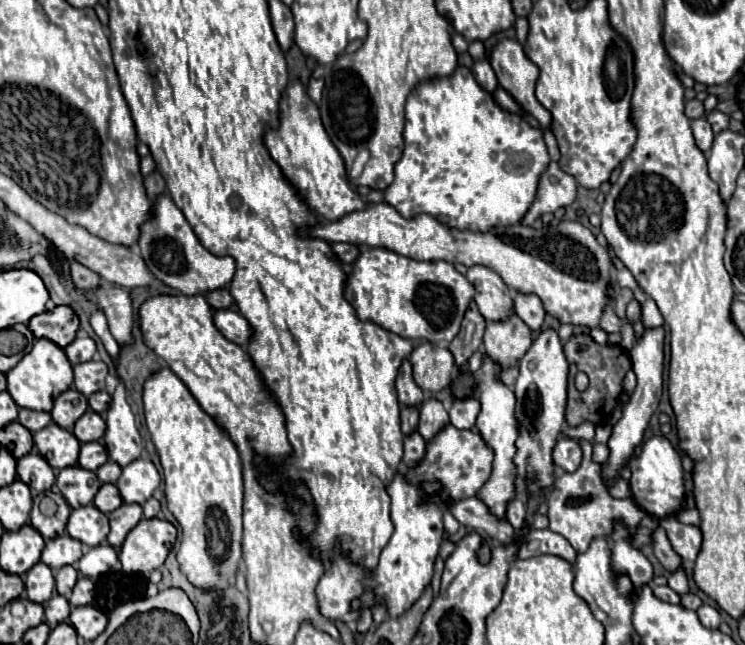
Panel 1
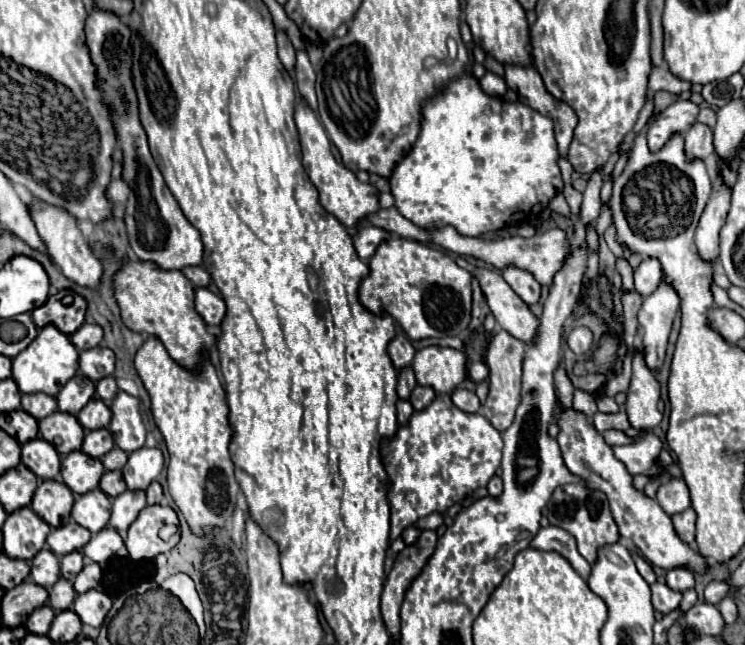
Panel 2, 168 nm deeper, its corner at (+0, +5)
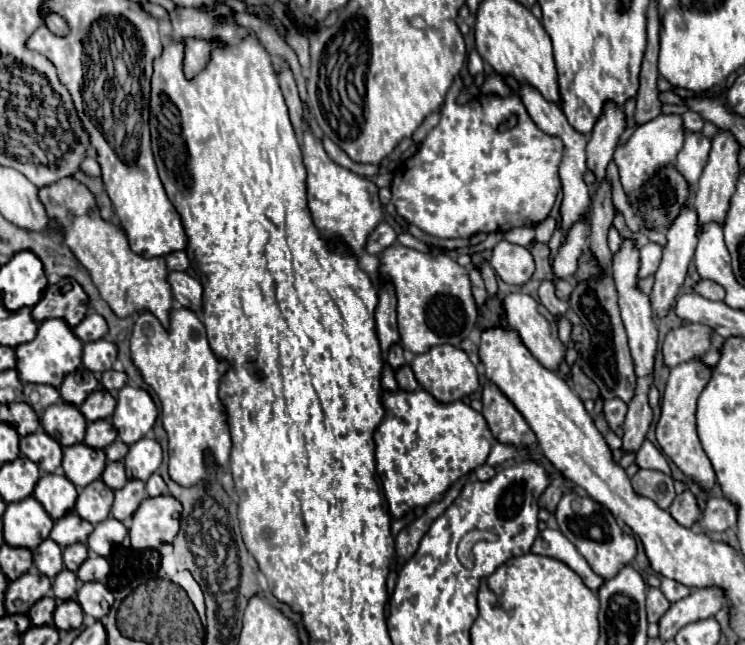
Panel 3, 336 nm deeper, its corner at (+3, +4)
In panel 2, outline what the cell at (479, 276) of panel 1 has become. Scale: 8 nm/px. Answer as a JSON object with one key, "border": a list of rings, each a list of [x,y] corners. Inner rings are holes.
{"border":[[[473,268],[471,274],[479,280],[487,298],[487,306],[493,312],[497,324],[511,336],[529,342],[537,328],[537,318],[531,314],[529,306],[511,290],[499,272],[489,268]]]}

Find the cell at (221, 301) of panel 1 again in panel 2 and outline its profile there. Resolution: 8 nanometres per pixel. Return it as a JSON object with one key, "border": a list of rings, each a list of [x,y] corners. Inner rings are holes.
{"border":[[[189,266],[189,268],[185,268],[183,270],[183,274],[197,286],[197,288],[209,288],[211,286],[211,274],[205,270],[205,268],[201,268],[201,266]]]}

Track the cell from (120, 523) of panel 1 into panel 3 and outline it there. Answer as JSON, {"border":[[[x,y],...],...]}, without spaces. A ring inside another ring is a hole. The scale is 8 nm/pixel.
{"border":[[[130,479],[120,491],[116,491],[112,515],[122,523],[128,521],[140,507],[144,497],[146,497],[146,483],[140,479]]]}

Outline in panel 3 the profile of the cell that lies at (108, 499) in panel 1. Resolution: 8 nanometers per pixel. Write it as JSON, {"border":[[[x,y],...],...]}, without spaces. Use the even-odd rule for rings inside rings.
{"border":[[[108,463],[104,473],[102,473],[102,481],[110,487],[110,489],[120,489],[126,485],[128,477],[126,477],[126,471],[124,471],[124,463]]]}

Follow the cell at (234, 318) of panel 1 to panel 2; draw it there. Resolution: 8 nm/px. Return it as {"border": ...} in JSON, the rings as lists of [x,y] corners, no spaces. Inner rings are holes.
{"border":[[[195,288],[195,308],[209,326],[221,326],[227,316],[227,306],[221,296],[207,288]]]}

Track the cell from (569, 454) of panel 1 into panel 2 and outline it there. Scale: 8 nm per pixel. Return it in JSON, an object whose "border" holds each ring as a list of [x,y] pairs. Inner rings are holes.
{"border":[[[559,410],[557,414],[559,414],[559,426],[561,426],[557,442],[561,446],[563,462],[567,470],[571,474],[581,476],[589,488],[597,488],[607,494],[613,518],[619,526],[619,534],[623,538],[629,538],[641,550],[641,554],[659,568],[671,570],[675,566],[687,566],[687,568],[693,568],[695,572],[705,572],[705,558],[699,556],[699,552],[693,552],[685,542],[679,540],[679,536],[673,530],[671,518],[663,512],[663,508],[655,500],[647,498],[643,492],[633,488],[633,482],[631,482],[633,476],[627,472],[623,462],[619,462],[613,456],[611,448],[605,444],[601,434],[597,434],[593,424],[589,424],[587,418],[575,410],[567,410],[567,412]]]}

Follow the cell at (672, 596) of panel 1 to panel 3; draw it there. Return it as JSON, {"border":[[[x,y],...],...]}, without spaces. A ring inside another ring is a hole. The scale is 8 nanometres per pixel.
{"border":[[[650,587],[646,593],[646,613],[648,613],[648,623],[656,623],[670,607],[670,601],[662,595],[660,589]]]}

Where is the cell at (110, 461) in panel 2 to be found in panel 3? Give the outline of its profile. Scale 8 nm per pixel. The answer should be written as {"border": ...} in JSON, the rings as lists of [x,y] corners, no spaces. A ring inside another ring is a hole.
{"border":[[[116,439],[114,443],[110,443],[110,445],[106,447],[106,457],[108,457],[108,461],[122,461],[122,459],[126,457],[126,453],[128,453],[128,445],[122,443],[120,439]]]}

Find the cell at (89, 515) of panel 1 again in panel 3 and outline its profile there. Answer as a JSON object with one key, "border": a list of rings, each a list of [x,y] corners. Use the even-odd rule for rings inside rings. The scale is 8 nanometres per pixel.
{"border":[[[96,479],[88,487],[80,489],[76,501],[76,513],[82,519],[90,521],[92,525],[98,525],[110,515],[112,501],[114,501],[114,491],[102,479]]]}

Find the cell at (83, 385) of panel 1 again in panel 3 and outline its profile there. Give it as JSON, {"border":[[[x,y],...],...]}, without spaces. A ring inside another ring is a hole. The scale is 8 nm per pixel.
{"border":[[[98,339],[98,341],[92,341],[92,343],[84,345],[82,363],[92,373],[100,375],[100,373],[112,369],[112,365],[116,361],[116,355],[118,355],[118,347],[112,341]]]}

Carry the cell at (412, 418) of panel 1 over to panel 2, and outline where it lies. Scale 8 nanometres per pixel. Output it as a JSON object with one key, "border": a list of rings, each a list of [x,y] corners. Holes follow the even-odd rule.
{"border":[[[411,366],[403,368],[399,372],[399,384],[397,384],[397,394],[401,400],[409,400],[411,396],[411,390],[417,386],[417,380],[415,380],[415,372]]]}

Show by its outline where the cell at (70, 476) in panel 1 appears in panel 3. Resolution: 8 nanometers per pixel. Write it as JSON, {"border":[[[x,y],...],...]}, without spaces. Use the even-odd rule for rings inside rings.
{"border":[[[76,443],[72,447],[64,449],[64,461],[62,461],[66,477],[78,487],[86,487],[88,483],[100,479],[104,467],[106,467],[106,455],[102,451],[96,451],[96,457],[92,455],[92,449],[84,443]]]}

